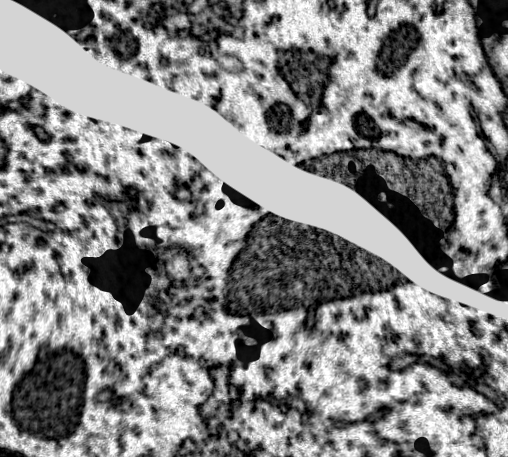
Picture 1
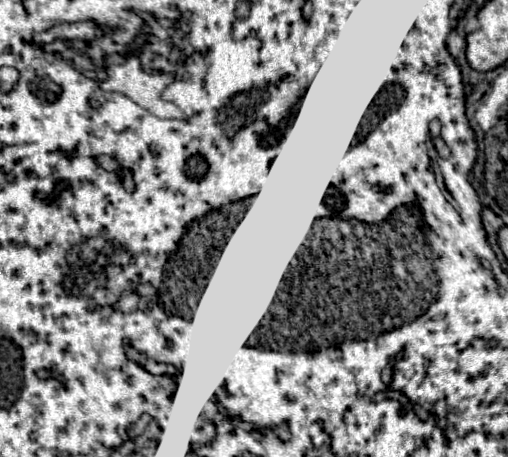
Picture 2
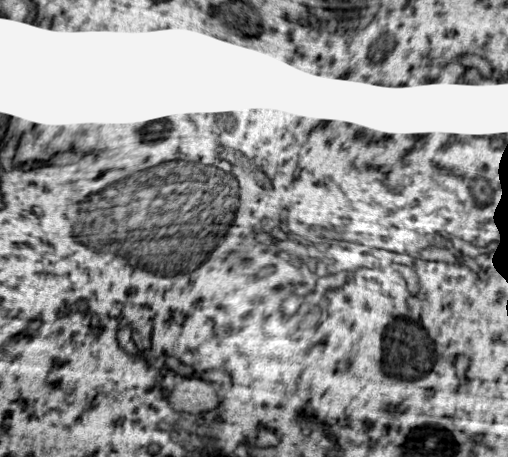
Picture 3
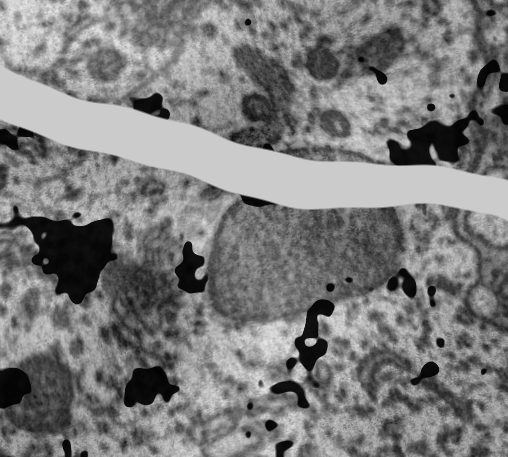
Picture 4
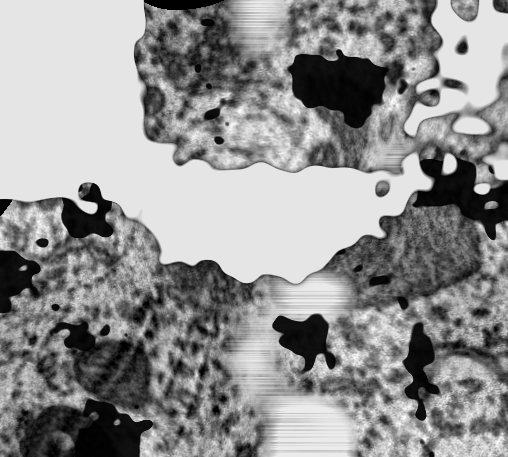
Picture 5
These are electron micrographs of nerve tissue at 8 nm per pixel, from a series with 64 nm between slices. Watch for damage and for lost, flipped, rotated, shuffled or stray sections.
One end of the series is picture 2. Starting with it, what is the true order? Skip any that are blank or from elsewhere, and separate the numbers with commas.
2, 1, 5, 4, 3

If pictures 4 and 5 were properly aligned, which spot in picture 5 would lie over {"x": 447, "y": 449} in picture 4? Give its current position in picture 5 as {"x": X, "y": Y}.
{"x": 506, "y": 425}

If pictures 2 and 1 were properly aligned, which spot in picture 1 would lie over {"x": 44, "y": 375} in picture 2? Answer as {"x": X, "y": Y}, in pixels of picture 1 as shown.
{"x": 108, "y": 393}

